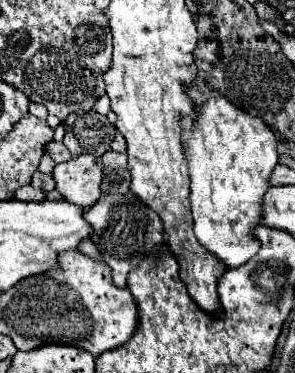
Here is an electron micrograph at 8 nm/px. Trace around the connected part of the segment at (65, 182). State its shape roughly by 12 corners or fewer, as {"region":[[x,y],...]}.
{"region":[[80,155],[54,167],[56,191],[78,207],[100,195],[102,159]]}

